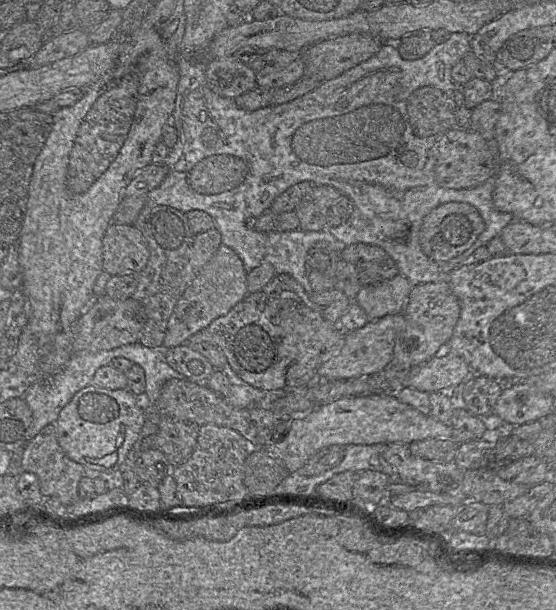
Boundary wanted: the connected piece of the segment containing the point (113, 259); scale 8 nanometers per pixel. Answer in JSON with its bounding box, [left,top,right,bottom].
[102,224,149,276]

